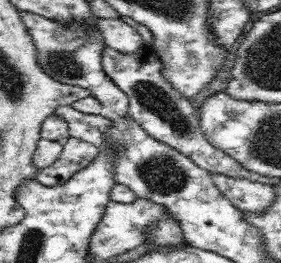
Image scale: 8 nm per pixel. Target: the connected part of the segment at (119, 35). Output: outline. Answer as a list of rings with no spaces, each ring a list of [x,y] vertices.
[[[98,18],[97,29],[106,45],[122,52],[135,52],[146,44],[138,31],[120,18]]]

